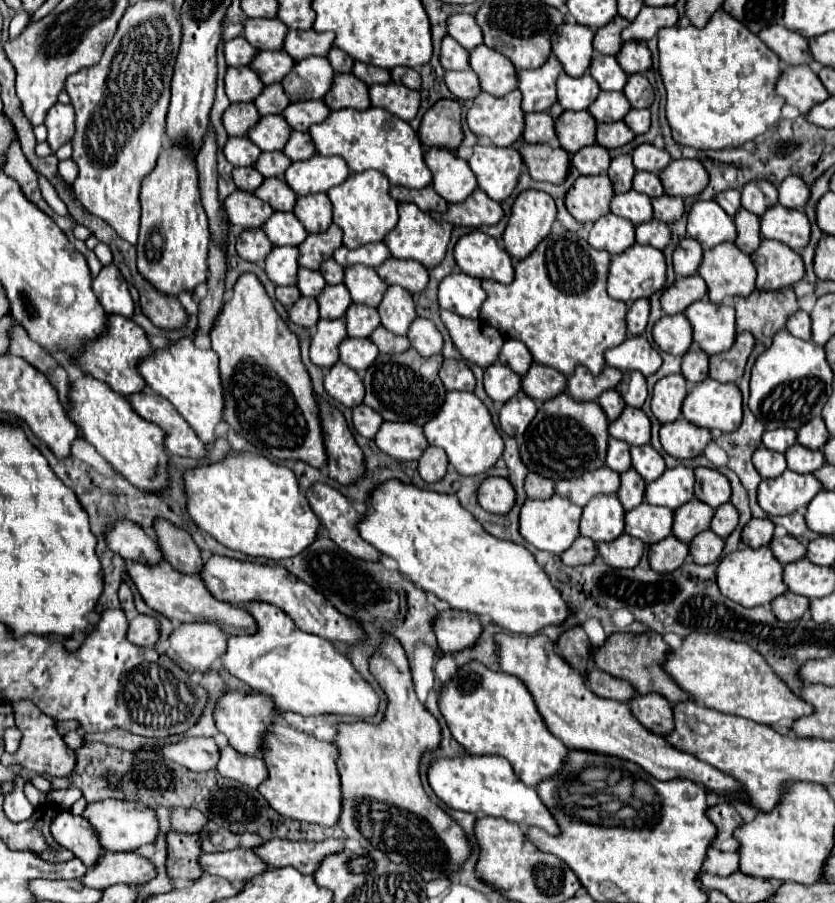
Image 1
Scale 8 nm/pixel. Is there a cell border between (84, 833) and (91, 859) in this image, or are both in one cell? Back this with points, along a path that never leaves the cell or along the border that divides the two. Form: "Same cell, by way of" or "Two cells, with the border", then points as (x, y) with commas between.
Same cell, by way of (89, 846)

